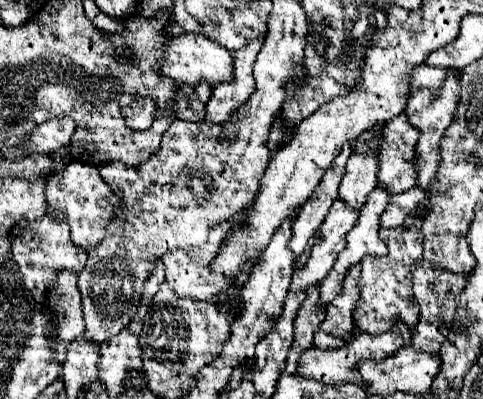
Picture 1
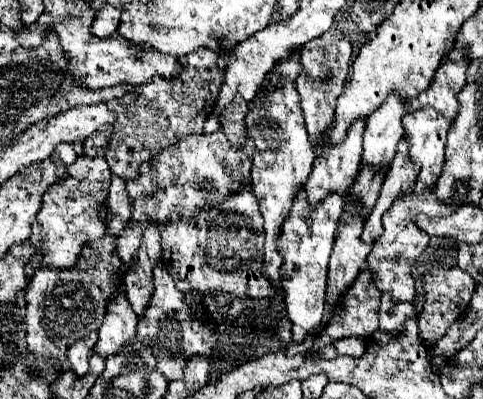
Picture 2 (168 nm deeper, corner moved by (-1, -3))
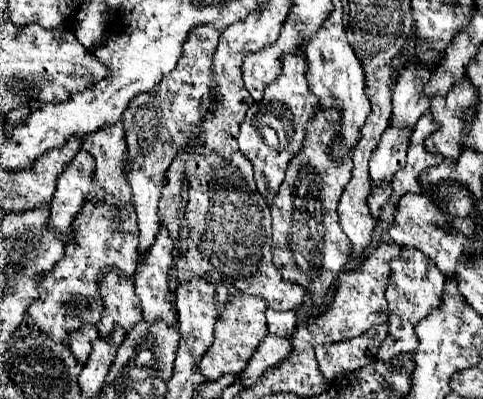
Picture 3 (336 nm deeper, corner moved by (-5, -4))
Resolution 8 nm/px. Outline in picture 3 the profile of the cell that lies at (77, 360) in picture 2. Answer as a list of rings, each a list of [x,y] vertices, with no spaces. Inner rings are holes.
[[[80,328],[78,332],[74,332],[74,336],[70,336],[70,350],[76,356],[78,362],[86,364],[90,350],[92,350],[92,340],[98,338],[98,330],[96,328]]]

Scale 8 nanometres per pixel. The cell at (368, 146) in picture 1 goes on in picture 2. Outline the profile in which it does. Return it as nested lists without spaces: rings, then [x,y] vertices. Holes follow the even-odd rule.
[[[386,99],[370,119],[366,119],[366,131],[364,131],[364,165],[390,165],[398,141],[402,139],[402,115],[406,115],[406,103],[402,99]]]

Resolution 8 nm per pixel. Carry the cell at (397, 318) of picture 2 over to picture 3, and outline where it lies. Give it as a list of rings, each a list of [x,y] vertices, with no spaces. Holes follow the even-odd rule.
[[[404,246],[402,254],[392,260],[392,272],[390,272],[388,290],[386,290],[386,300],[390,310],[388,336],[382,340],[378,348],[378,358],[382,362],[390,362],[394,356],[404,352],[414,352],[414,348],[418,346],[418,338],[414,336],[414,326],[440,306],[444,284],[446,284],[446,276],[442,276],[436,264],[416,248]]]

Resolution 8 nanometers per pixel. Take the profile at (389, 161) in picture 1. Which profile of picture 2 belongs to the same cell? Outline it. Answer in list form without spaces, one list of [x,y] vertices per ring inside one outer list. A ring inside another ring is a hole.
[[[424,107],[408,113],[404,119],[406,139],[410,143],[410,159],[420,165],[420,175],[414,191],[422,193],[434,187],[444,163],[444,145],[448,133],[448,119],[438,111]]]

